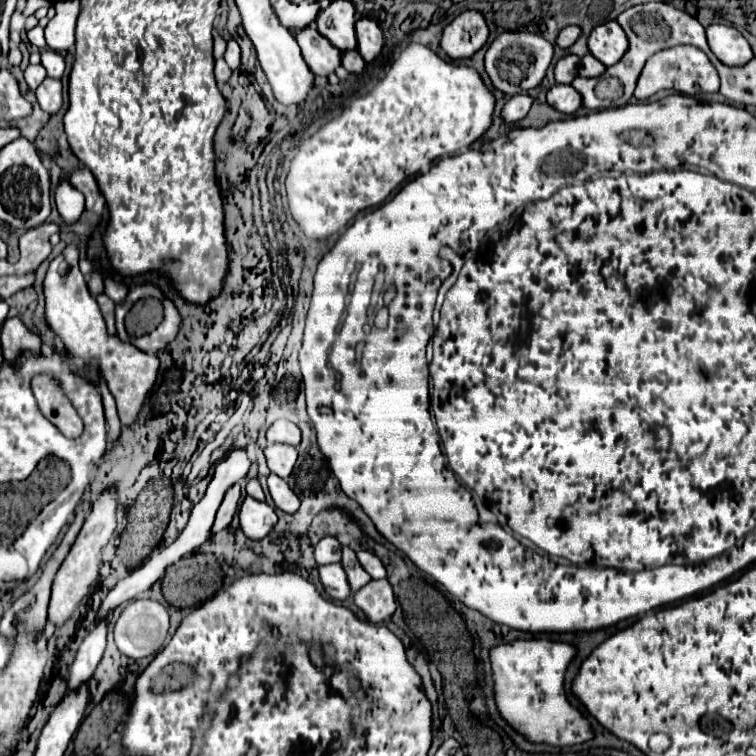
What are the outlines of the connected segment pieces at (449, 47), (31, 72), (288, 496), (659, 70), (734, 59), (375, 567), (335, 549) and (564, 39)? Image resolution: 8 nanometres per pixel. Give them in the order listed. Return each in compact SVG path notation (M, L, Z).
M479 10L461 12L451 24L445 26L441 48L451 58L469 58L473 56L489 36L489 28Z
M41 64L29 66L29 68L25 70L25 82L27 82L29 90L35 90L45 78L47 78L47 74L45 74L45 68L43 68Z
M269 474L267 486L269 486L269 494L277 508L281 508L283 512L289 512L289 514L293 514L299 508L299 504L301 504L299 496L289 488L289 484L283 478Z
M675 46L675 48L667 48L661 50L657 54L651 56L651 60L647 60L637 88L635 88L635 98L637 100L645 100L651 94L659 92L659 90L677 90L681 94L701 94L701 92L717 92L719 90L719 76L713 68L713 64L709 62L709 58L695 46Z
M711 24L707 26L707 40L711 52L727 66L743 66L753 58L749 42L733 26Z
M361 550L361 552L357 552L357 558L359 558L361 566L369 572L371 578L385 578L385 566L373 552Z
M325 536L315 546L315 560L317 564L331 564L341 560L341 544L333 536Z
M565 26L561 32L559 32L559 38L557 38L557 44L561 48L569 48L571 44L575 44L575 40L581 36L581 28L579 26Z

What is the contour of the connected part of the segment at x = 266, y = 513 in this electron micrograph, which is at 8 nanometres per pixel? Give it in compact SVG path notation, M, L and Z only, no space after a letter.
M245 496L239 508L239 520L241 520L241 530L245 532L247 538L261 540L277 524L277 514L267 502Z

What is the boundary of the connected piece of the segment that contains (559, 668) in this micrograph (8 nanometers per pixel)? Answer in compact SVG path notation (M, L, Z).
M515 640L491 650L497 708L501 716L531 742L573 746L593 736L583 714L569 704L563 688L563 676L573 656L573 646L551 640Z

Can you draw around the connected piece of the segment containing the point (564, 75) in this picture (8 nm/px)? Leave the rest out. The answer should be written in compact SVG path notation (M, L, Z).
M567 54L563 56L557 64L555 64L555 80L559 84L571 84L571 80L577 76L579 70L579 56L575 54Z

